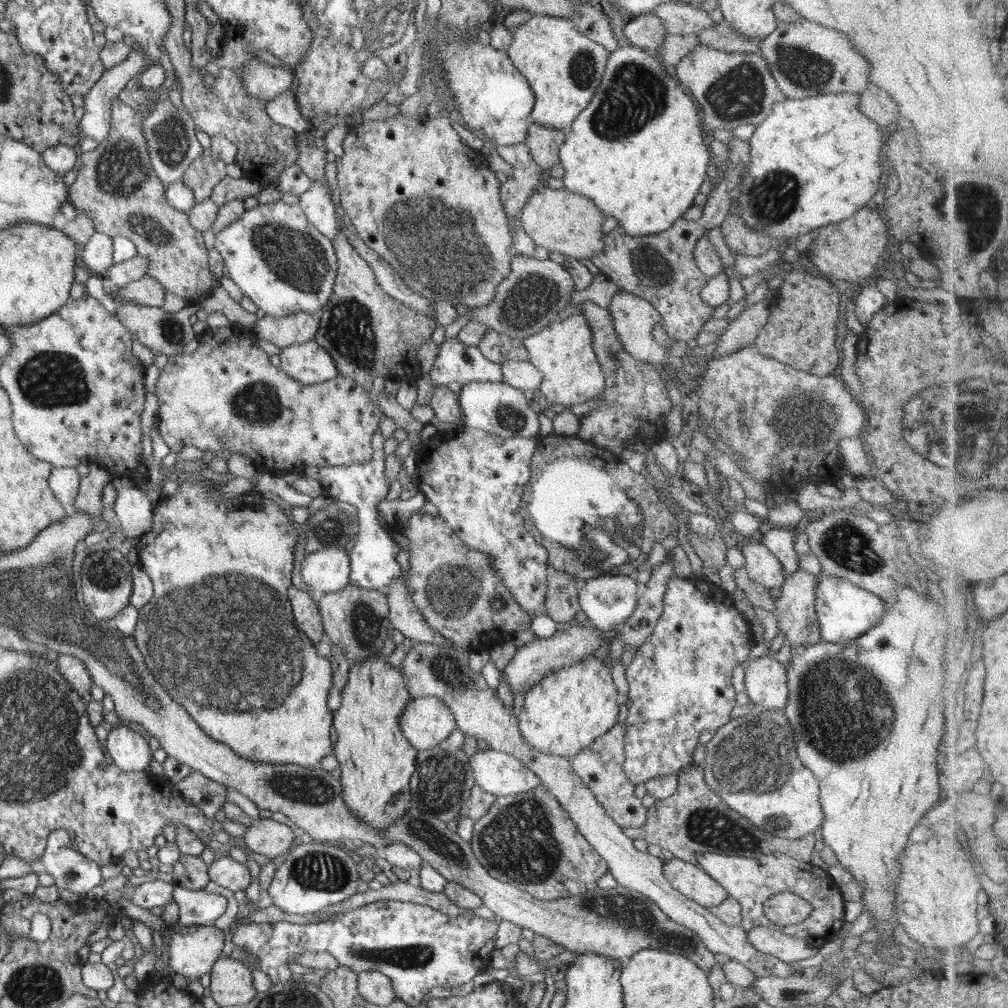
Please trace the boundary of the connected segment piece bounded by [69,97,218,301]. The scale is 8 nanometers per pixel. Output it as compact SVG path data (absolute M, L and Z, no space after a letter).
M114 98L110 106L111 122L110 132L106 140L94 150L82 153L82 166L78 170L77 178L69 188L69 203L78 210L87 212L94 221L95 232L115 237L122 235L128 237L138 250L138 255L149 260L146 275L158 280L166 293L181 296L187 301L198 299L204 294L211 294L218 287L218 280L208 265L208 248L204 245L202 233L196 230L189 221L187 213L176 210L169 205L165 196L166 188L157 177L156 171L150 162L147 144L142 135L144 112L136 111Z

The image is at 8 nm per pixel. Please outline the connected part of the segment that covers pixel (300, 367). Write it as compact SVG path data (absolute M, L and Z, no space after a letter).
M315 340L288 345L279 356L281 370L302 384L323 383L340 374L328 351Z

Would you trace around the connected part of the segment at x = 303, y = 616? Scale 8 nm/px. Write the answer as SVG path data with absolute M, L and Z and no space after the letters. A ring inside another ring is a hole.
M293 586L287 588L290 607L297 626L315 644L326 638L317 603L312 594L303 592Z

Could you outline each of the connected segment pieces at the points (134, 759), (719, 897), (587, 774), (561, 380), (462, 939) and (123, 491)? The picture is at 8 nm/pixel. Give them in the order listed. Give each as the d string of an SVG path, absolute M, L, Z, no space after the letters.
M127 724L112 728L104 743L108 754L122 770L128 772L150 771L153 751L146 738L130 729Z
M678 857L663 863L663 876L682 895L707 909L718 906L729 896L727 890L699 866Z
M617 721L612 728L602 733L602 736L595 738L592 744L580 749L571 759L571 765L615 824L622 828L641 828L646 823L648 810L642 799L634 795L635 784L626 776L623 769L626 729L626 723Z
M584 315L557 319L541 332L521 340L521 343L528 351L530 362L542 373L539 392L552 404L563 404L569 409L574 404L596 398L603 391L605 376L593 349L592 329Z
M376 901L372 903L368 903L368 905L363 905L359 909L354 909L349 911L348 913L338 913L336 915L332 915L326 921L319 921L318 923L305 923L305 924L295 924L288 923L284 921L276 922L276 923L252 923L246 922L236 926L233 929L233 942L235 946L244 946L248 952L251 952L256 956L256 962L254 965L249 965L245 961L242 961L247 967L250 967L251 970L262 970L270 976L270 980L272 983L277 983L278 981L290 981L292 976L292 971L288 969L288 964L296 963L296 956L303 956L306 951L310 952L318 952L318 951L326 951L330 952L336 960L338 960L338 964L342 966L347 966L352 970L355 970L357 974L362 972L363 970L377 970L378 972L383 972L386 976L391 978L395 993L399 999L402 999L405 1003L409 1005L418 1005L423 999L425 994L428 994L432 988L436 988L436 986L446 986L449 988L456 988L462 986L462 984L466 984L466 982L472 981L472 978L484 971L485 968L489 965L490 952L495 949L495 940L497 928L499 927L498 920L488 920L481 917L473 917L473 916L465 916L462 919L453 919L453 924L448 924L449 916L442 913L440 910L436 910L428 905L412 903L409 901Z
M116 478L114 480L117 497L113 509L120 520L121 531L127 538L141 538L152 531L153 510L148 495L136 486L130 478Z

